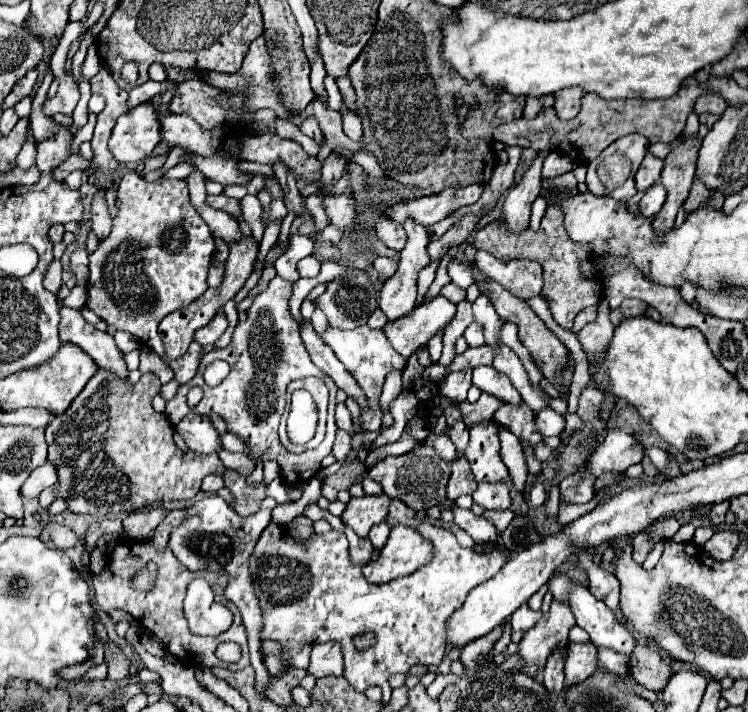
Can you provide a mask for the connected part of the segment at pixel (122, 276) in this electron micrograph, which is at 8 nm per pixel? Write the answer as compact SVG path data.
M129 171L121 177L119 183L119 203L117 203L117 217L113 219L111 235L103 241L99 241L99 247L95 253L89 255L89 283L87 283L87 307L95 311L107 325L115 325L119 331L129 331L135 335L143 345L153 349L163 361L175 371L175 381L179 385L189 383L202 358L202 346L193 341L187 352L178 360L168 361L163 349L163 341L157 335L157 327L161 319L177 309L185 309L185 305L191 305L197 297L205 293L207 285L207 271L209 263L215 251L213 235L205 221L201 221L201 215L193 209L189 197L187 197L187 183L181 179L169 181L159 179L155 183L147 183L141 175L135 171Z

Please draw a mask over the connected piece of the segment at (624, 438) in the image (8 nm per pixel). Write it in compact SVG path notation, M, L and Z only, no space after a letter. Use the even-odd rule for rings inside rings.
M609 429L605 441L595 447L595 451L585 461L585 471L589 471L595 479L605 473L625 473L631 465L641 463L643 451L639 441L625 433L623 429Z

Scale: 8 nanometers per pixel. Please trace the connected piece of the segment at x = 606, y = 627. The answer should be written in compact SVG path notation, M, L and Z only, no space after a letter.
M555 575L555 577L551 577L551 581L549 581L549 589L553 591L553 595L555 595L557 601L565 601L565 603L571 605L571 611L573 611L573 615L575 615L575 619L577 619L577 625L583 627L583 629L589 633L591 641L593 641L597 647L609 647L609 649L615 649L615 651L619 651L619 653L631 655L631 651L633 651L633 647L635 647L635 637L633 637L631 629L627 629L627 625L623 625L623 623L615 617L615 611L611 611L603 601L595 599L595 597L589 593L587 587L573 583L573 581L571 581L569 577L565 577L565 575Z

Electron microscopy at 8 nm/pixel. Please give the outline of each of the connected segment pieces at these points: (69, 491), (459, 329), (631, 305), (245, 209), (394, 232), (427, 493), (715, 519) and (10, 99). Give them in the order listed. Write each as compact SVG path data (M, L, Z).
M101 369L85 385L85 389L73 399L73 405L61 415L53 417L45 427L45 437L49 445L49 461L57 465L59 491L57 497L67 501L73 513L89 515L109 515L113 511L135 511L153 501L173 501L173 499L193 499L199 493L201 479L205 475L221 475L223 463L217 453L197 455L183 453L173 441L173 425L163 413L151 407L151 399L161 391L161 381L153 373L141 375L139 383L133 387L113 373Z
M461 301L459 305L457 305L457 315L455 315L455 319L445 327L445 331L443 331L443 355L441 355L441 359L439 359L438 364L443 365L443 367L447 367L451 361L453 361L453 357L455 357L455 339L459 337L459 335L463 335L465 333L465 329L473 323L473 319L471 319L473 315L471 315L471 303L469 301Z
M625 299L617 309L611 311L611 323L613 325L619 325L623 319L627 317L637 317L637 315L645 315L649 305L645 305L643 301L637 301L637 299Z
M246 195L243 197L240 201L240 206L242 210L241 217L251 227L252 236L259 246L265 229L261 221L262 206L255 195Z
M379 217L377 219L377 225L375 225L375 231L377 231L377 237L379 241L393 249L393 251L401 251L407 243L407 235L405 235L405 229L401 225L395 225L391 219L387 217Z
M425 443L419 445L417 449L413 449L413 453L407 453L407 455L401 455L401 457L389 457L389 459L379 461L367 473L369 479L375 479L377 483L381 483L381 487L385 489L385 493L391 499L401 499L407 507L411 507L415 511L429 509L429 507L437 505L439 501L443 503L447 499L445 489L447 489L449 475L451 475L449 463L445 459L441 459L435 453L435 449L425 445Z
M721 501L721 503L717 503L717 505L711 507L711 511L709 511L709 521L711 521L713 527L717 527L717 525L721 525L721 523L725 521L727 509L729 509L729 501Z
M35 69L29 71L25 77L21 77L21 81L17 81L17 85L15 85L15 87L11 89L11 93L5 97L5 101L3 101L3 109L7 109L7 107L15 107L23 97L31 95L35 81L37 81L37 71L35 71Z

